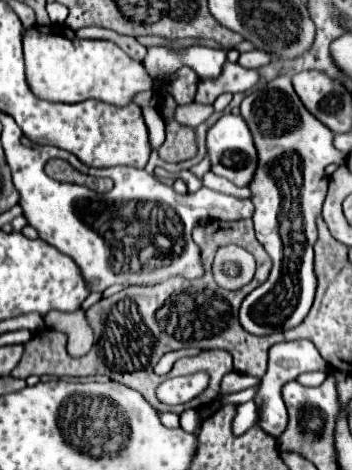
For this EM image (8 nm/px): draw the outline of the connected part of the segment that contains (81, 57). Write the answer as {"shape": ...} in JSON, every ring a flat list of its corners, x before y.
{"shape":[[35,25,25,31,25,79,31,93,51,103,79,103,97,99,111,105,129,105,133,95,153,87,145,67,129,59,109,41,79,39,67,25]]}

